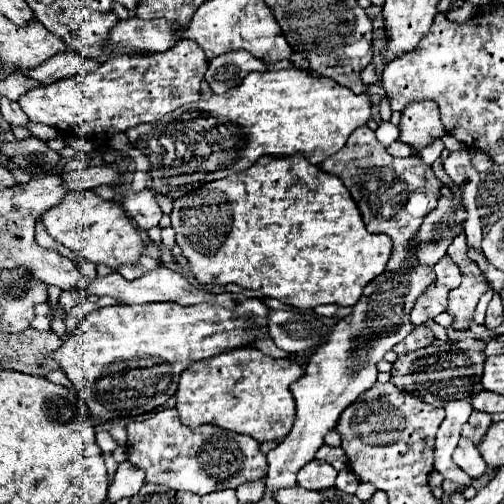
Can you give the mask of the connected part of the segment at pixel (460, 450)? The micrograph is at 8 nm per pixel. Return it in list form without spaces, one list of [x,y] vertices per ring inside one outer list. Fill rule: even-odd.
[[[465,437],[459,439],[459,445],[457,445],[455,453],[453,453],[453,461],[455,461],[469,477],[481,477],[481,475],[485,473],[485,469],[487,469],[485,461],[483,461],[483,457],[481,457],[481,453],[479,453],[479,449],[477,449],[469,439],[465,439]]]

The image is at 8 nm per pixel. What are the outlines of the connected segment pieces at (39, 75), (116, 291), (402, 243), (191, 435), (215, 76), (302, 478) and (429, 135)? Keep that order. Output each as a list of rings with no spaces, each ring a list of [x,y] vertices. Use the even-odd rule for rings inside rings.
[[[67,51],[67,53],[53,55],[45,63],[41,63],[39,67],[25,71],[25,75],[39,81],[41,85],[49,85],[49,83],[55,83],[55,81],[65,79],[65,77],[91,73],[97,67],[99,67],[99,63],[95,59],[87,59],[75,51]]]
[[[161,267],[161,269],[155,269],[155,271],[149,271],[145,275],[141,275],[139,279],[125,279],[121,273],[117,271],[111,271],[109,275],[97,275],[85,289],[87,293],[91,295],[97,295],[97,297],[103,297],[103,295],[109,295],[109,297],[115,297],[119,299],[121,303],[151,303],[151,301],[177,301],[181,305],[195,305],[195,303],[203,303],[203,301],[209,301],[211,299],[211,293],[205,293],[205,291],[197,291],[181,273],[177,271],[171,271],[167,267]]]
[[[367,125],[355,129],[353,137],[349,137],[345,143],[345,149],[325,159],[321,167],[323,171],[341,177],[351,197],[359,205],[367,231],[385,233],[391,237],[393,255],[387,263],[387,271],[393,273],[419,265],[417,247],[413,247],[411,241],[417,237],[423,219],[437,207],[437,201],[441,199],[441,181],[433,175],[431,167],[421,163],[421,159],[395,159],[377,141],[375,133]]]
[[[171,407],[149,411],[145,419],[131,419],[125,429],[127,429],[127,457],[135,467],[145,471],[145,483],[207,495],[217,489],[227,489],[227,487],[237,489],[243,483],[253,483],[265,477],[265,469],[267,469],[265,453],[261,453],[259,443],[253,437],[233,433],[215,425],[199,425],[191,429],[179,421],[177,411]]]
[[[229,51],[209,61],[205,81],[209,83],[213,93],[221,95],[241,85],[245,75],[249,75],[251,71],[265,71],[265,69],[267,65],[261,59],[255,59],[253,55],[243,51]]]
[[[313,459],[313,461],[309,461],[307,465],[303,465],[299,469],[297,483],[301,487],[305,487],[305,489],[317,489],[317,491],[321,491],[321,489],[333,487],[335,477],[337,477],[337,471],[335,471],[335,467],[331,463]]]
[[[411,101],[411,105],[405,107],[401,115],[403,117],[399,123],[401,129],[399,141],[413,145],[415,151],[421,151],[433,139],[445,135],[437,103],[433,101]]]

